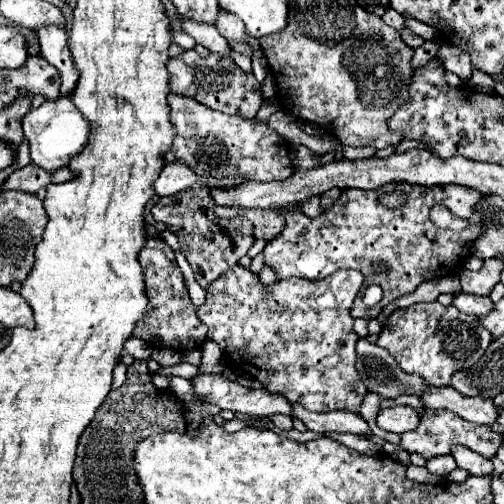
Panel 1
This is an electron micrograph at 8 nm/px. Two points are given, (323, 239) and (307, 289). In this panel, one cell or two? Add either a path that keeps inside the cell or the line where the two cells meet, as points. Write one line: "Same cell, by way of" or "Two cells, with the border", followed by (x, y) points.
Two cells, with the border (279, 279), (298, 277), (305, 278), (306, 280), (321, 280), (331, 276), (338, 270), (347, 268), (362, 272), (364, 275), (363, 287)

